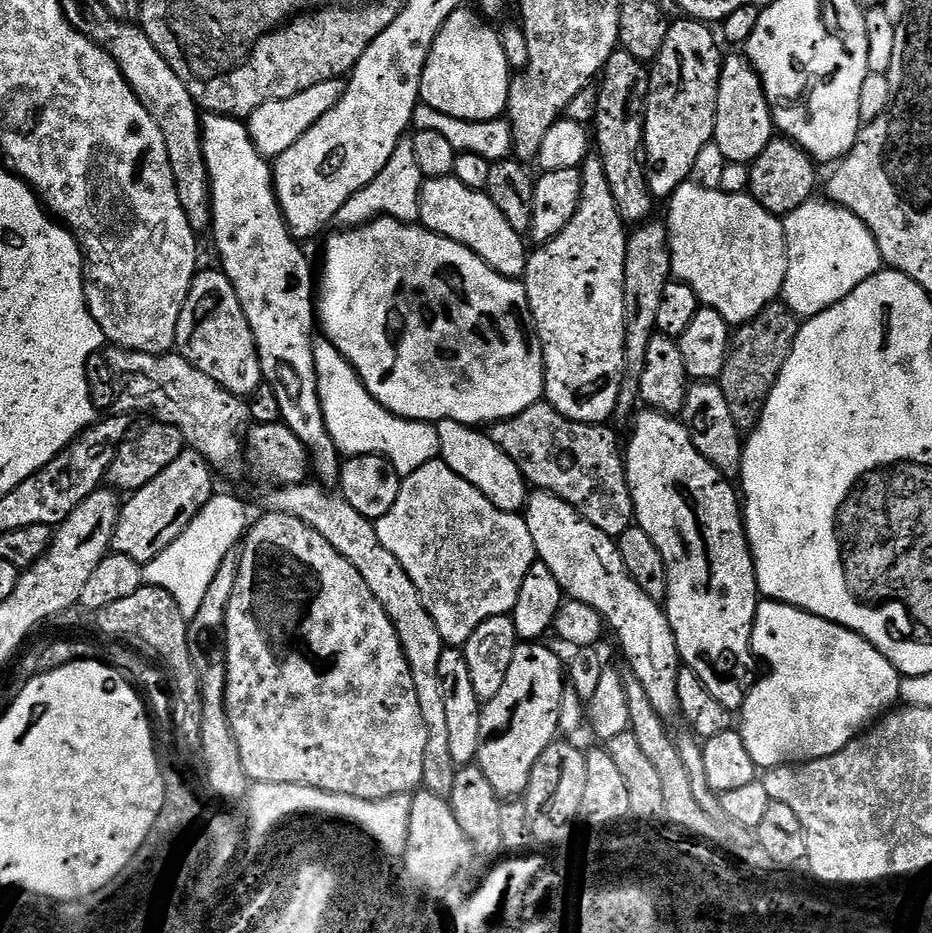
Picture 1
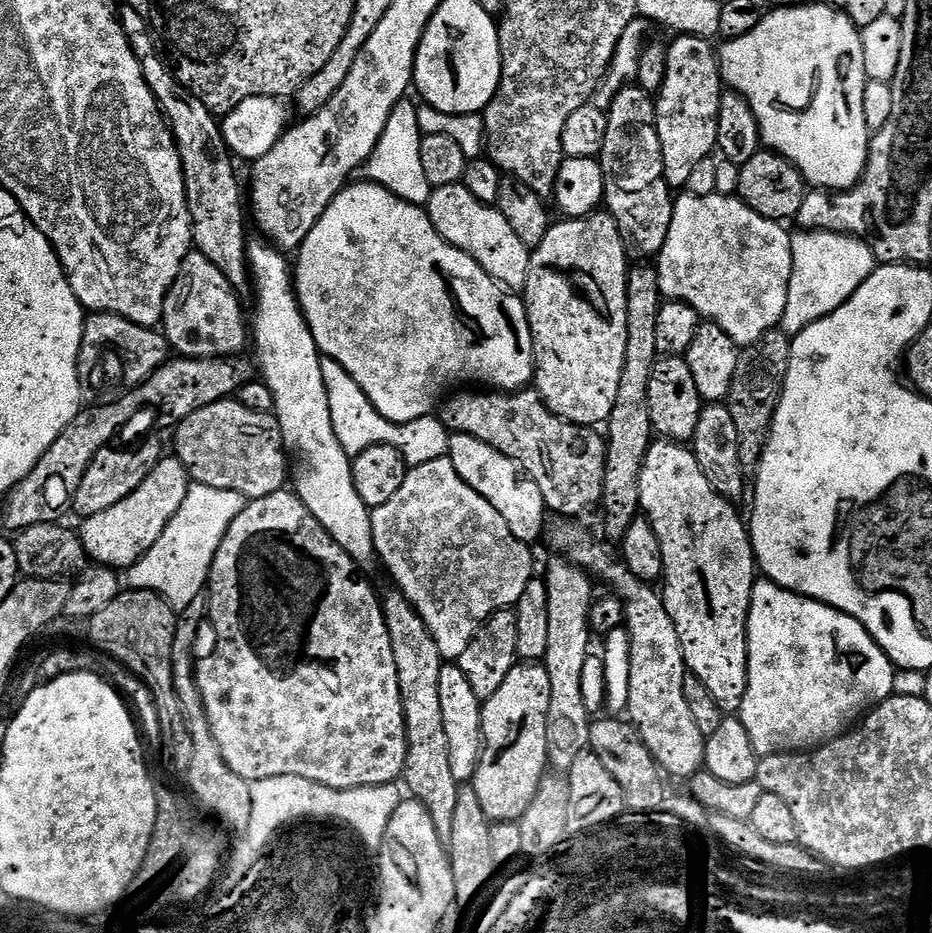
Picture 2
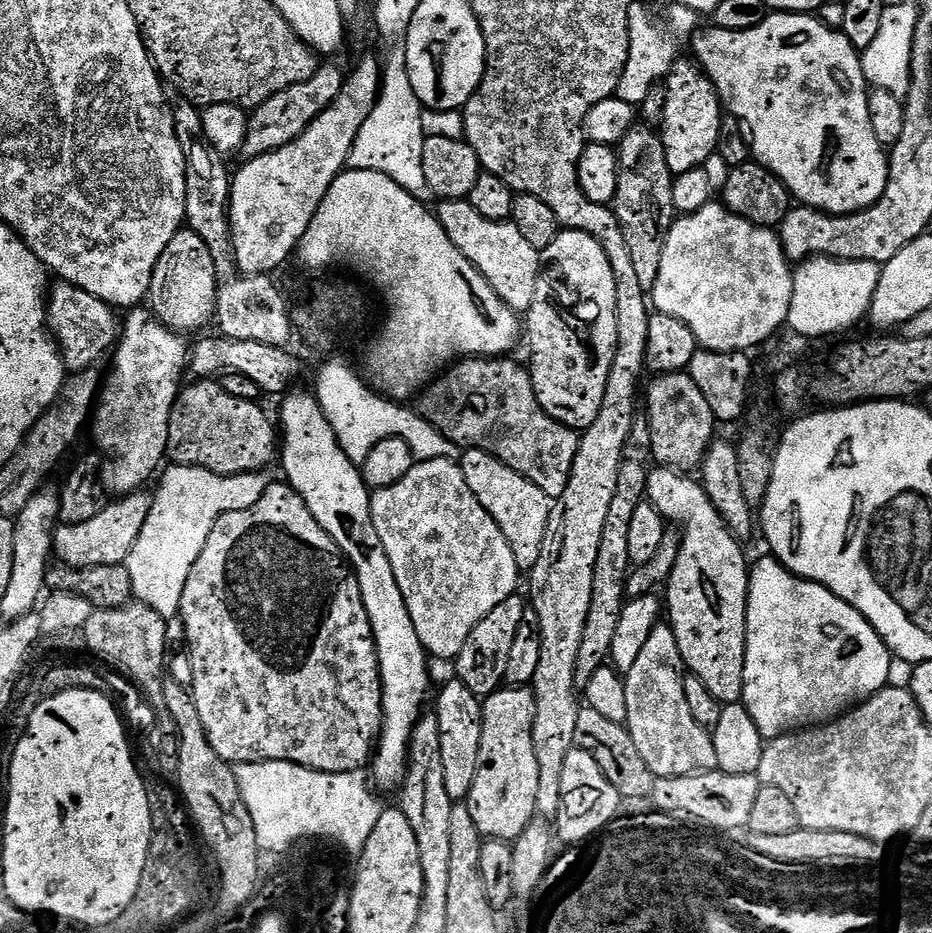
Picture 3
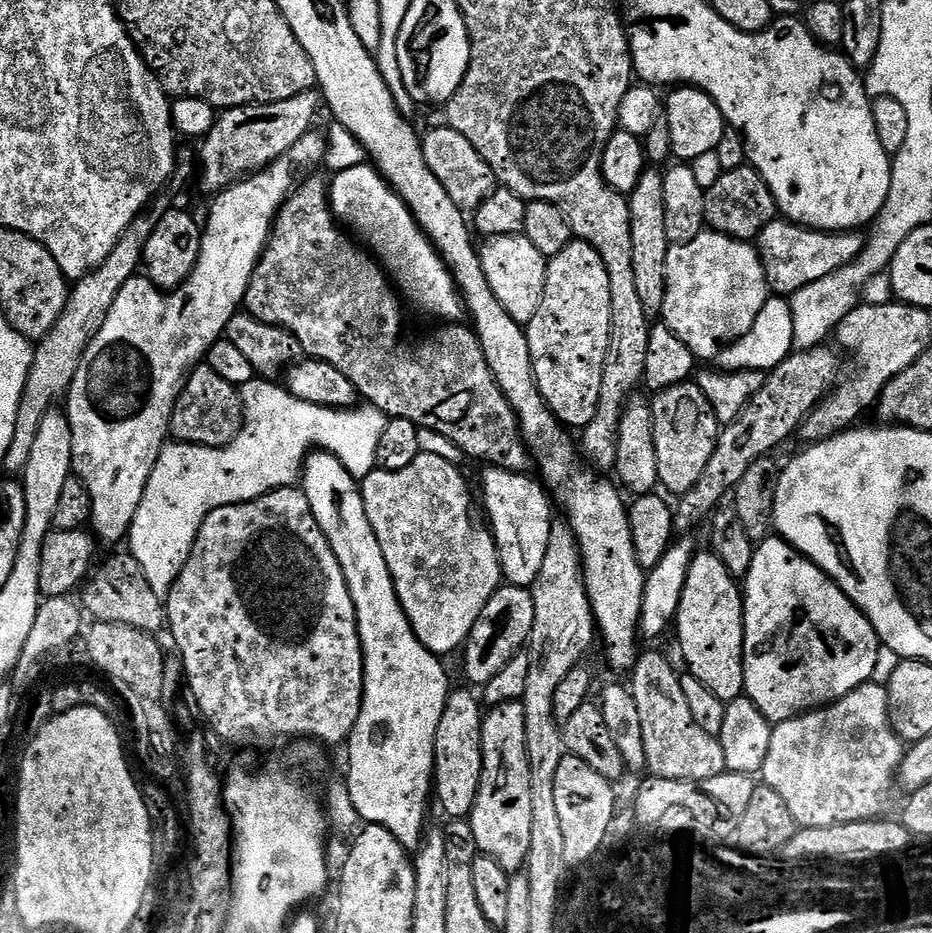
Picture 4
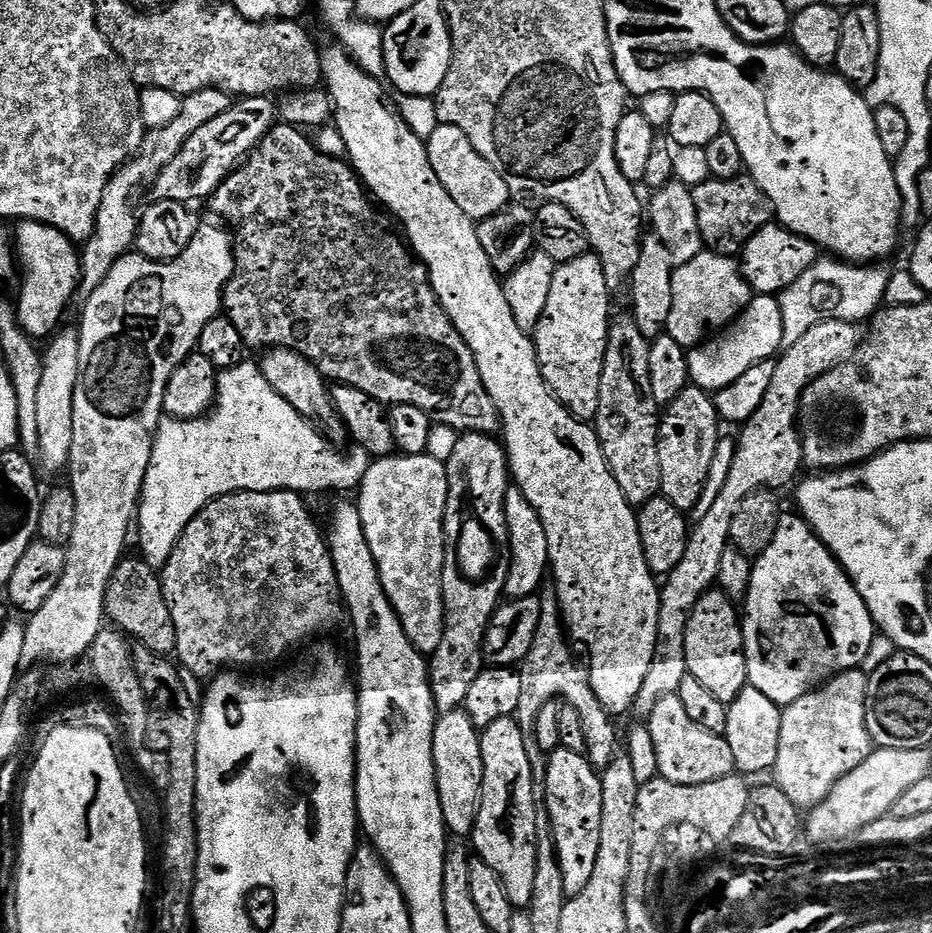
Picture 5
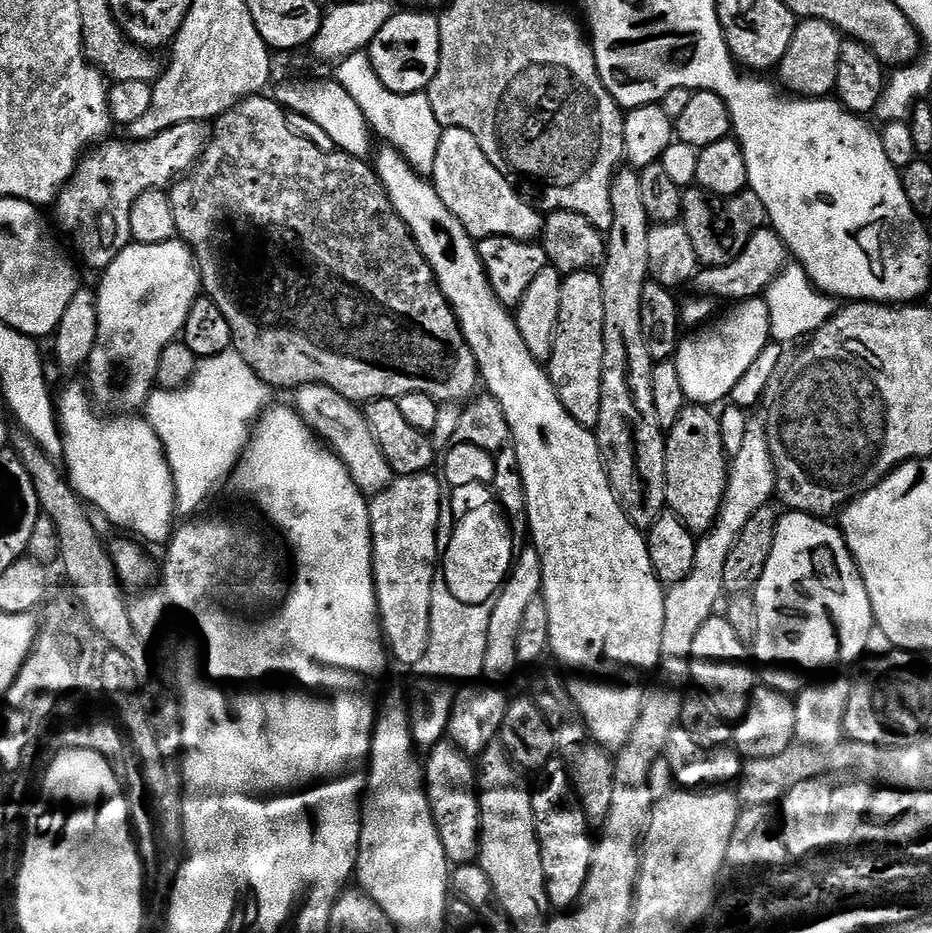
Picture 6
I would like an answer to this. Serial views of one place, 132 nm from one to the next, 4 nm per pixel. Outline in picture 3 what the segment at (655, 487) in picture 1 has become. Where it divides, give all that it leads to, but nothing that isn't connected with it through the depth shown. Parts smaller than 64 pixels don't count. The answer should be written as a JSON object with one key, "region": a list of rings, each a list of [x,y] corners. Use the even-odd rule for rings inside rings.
{"region":[[[656,466],[648,474],[647,503],[653,504],[665,521],[677,520],[682,529],[678,560],[668,575],[666,591],[666,620],[672,625],[678,642],[680,657],[691,675],[702,678],[706,690],[718,698],[721,705],[741,703],[744,695],[744,655],[746,654],[746,614],[748,613],[748,582],[750,560],[744,557],[741,541],[735,540],[718,510],[704,493],[703,483],[692,481],[691,475],[663,466]]]}

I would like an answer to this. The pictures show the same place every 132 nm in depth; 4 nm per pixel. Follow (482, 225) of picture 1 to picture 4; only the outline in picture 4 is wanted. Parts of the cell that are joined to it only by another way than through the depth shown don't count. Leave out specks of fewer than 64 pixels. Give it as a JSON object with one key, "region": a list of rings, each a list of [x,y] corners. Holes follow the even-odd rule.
{"region":[[[494,236],[483,241],[480,261],[484,264],[484,272],[488,280],[494,286],[496,297],[502,302],[502,306],[522,326],[526,326],[534,318],[534,314],[540,308],[542,294],[546,286],[546,274],[548,273],[548,260],[530,242],[528,237],[518,236]]]}

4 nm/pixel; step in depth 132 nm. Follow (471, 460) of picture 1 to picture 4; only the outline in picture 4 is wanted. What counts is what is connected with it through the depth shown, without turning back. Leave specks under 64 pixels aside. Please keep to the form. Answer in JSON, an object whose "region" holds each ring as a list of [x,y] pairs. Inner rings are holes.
{"region":[[[495,466],[483,470],[484,508],[492,519],[490,531],[500,552],[503,579],[510,584],[531,588],[538,578],[538,570],[542,570],[542,561],[546,559],[546,546],[550,546],[550,530],[554,523],[553,501],[545,485],[539,479],[531,480],[531,475],[507,472],[505,468]]]}

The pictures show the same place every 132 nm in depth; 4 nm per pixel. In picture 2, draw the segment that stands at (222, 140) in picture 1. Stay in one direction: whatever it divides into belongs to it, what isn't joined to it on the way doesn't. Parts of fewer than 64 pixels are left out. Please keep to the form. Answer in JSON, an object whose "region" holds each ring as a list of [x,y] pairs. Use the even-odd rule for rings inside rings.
{"region":[[[252,242],[248,246],[248,266],[254,288],[256,284],[256,321],[251,321],[250,336],[254,344],[256,340],[255,359],[258,361],[263,383],[267,384],[270,394],[274,394],[274,415],[280,424],[285,449],[290,453],[290,476],[294,484],[296,480],[294,491],[306,506],[306,510],[310,510],[310,514],[318,518],[318,522],[327,530],[330,538],[338,542],[338,546],[342,546],[342,550],[346,550],[346,554],[350,554],[350,558],[360,565],[361,569],[368,570],[368,567],[372,563],[375,565],[378,560],[372,533],[372,514],[362,502],[362,498],[358,498],[358,490],[354,490],[350,453],[336,437],[332,411],[328,405],[328,391],[320,365],[322,353],[314,342],[314,334],[300,308],[300,301],[296,299],[294,272],[290,267],[289,257],[287,260],[284,257],[287,255],[275,246],[259,243]]]}

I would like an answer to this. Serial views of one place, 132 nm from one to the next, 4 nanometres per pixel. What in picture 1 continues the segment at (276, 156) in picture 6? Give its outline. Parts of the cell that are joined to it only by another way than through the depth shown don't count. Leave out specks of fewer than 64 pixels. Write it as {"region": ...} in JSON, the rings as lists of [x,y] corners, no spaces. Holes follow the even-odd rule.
{"region":[[[541,402],[522,410],[509,420],[499,420],[491,425],[490,435],[494,443],[505,452],[522,470],[525,480],[533,489],[550,492],[562,498],[586,522],[598,526],[602,534],[618,538],[627,528],[633,527],[632,495],[628,489],[628,473],[624,471],[625,453],[622,451],[622,440],[616,437],[617,429],[603,424],[583,424],[573,420],[565,420],[562,414],[554,410],[554,406]]]}

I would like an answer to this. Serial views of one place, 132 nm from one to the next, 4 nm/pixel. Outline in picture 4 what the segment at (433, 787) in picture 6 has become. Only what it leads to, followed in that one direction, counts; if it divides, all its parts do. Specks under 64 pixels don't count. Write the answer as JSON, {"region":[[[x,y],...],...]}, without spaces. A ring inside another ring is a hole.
{"region":[[[449,691],[448,701],[442,710],[442,722],[438,722],[438,734],[434,742],[434,800],[440,803],[441,810],[448,818],[471,817],[472,807],[478,798],[484,769],[482,726],[486,712],[481,701],[477,697],[476,700],[468,692]]]}

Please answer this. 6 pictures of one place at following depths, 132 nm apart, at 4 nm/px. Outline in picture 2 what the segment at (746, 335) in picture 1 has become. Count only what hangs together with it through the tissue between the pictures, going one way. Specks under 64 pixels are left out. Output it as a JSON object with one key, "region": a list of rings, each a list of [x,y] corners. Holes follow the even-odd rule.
{"region":[[[780,330],[768,332],[758,338],[758,342],[740,348],[738,367],[734,370],[734,382],[730,384],[726,403],[730,418],[734,418],[734,426],[738,430],[738,458],[745,473],[755,473],[760,466],[764,448],[768,445],[768,435],[772,432],[774,414],[784,393],[791,353],[791,339]]]}

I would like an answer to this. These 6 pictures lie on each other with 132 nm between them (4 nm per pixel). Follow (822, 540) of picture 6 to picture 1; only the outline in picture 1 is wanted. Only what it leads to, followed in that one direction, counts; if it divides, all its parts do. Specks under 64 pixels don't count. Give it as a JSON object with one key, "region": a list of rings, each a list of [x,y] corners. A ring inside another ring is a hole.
{"region":[[[764,598],[756,605],[756,617],[752,627],[752,654],[757,661],[765,660],[769,664],[769,668],[768,673],[760,681],[757,679],[749,687],[748,695],[744,697],[744,706],[738,713],[738,731],[742,742],[746,742],[746,751],[750,753],[750,758],[754,758],[757,769],[760,770],[781,768],[787,764],[805,764],[811,760],[826,758],[830,754],[838,754],[838,750],[845,748],[873,722],[879,721],[895,705],[892,703],[900,700],[900,681],[902,679],[900,673],[868,640],[864,640],[859,634],[851,632],[849,628],[844,628],[840,624],[830,622],[826,618],[818,618],[806,610],[783,604],[777,600]]]}

